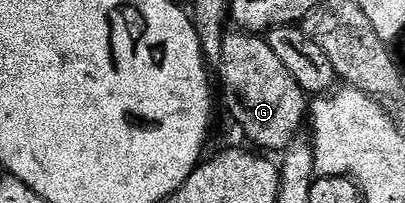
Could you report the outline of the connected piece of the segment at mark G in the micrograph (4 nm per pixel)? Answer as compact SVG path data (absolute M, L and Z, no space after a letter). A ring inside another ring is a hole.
M249 32L227 33L222 39L222 90L234 122L255 142L255 147L285 151L294 145L302 125L308 122L307 91L292 80L292 72L272 52L265 37Z

